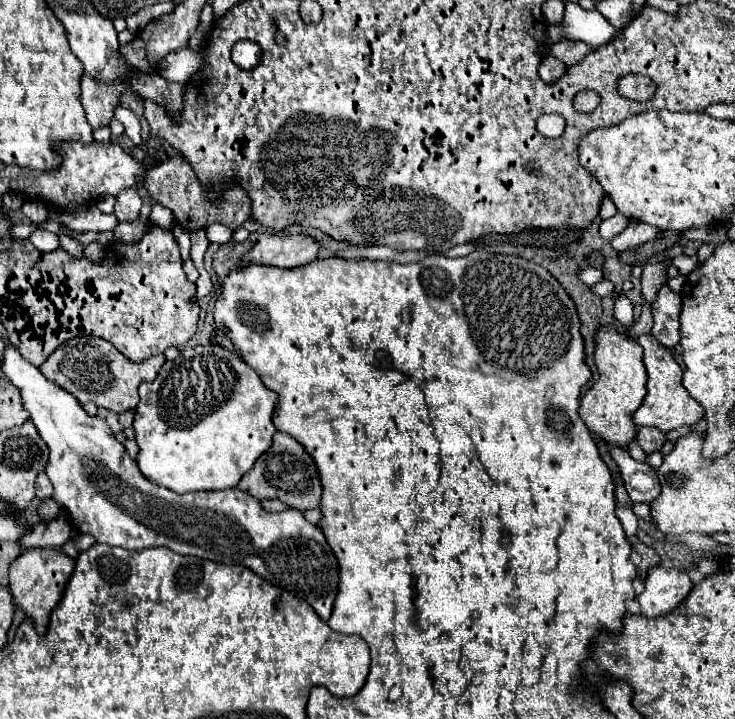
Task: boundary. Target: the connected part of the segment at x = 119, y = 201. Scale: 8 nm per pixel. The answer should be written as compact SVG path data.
M122 191L116 197L116 207L114 207L114 215L118 217L118 221L134 221L138 217L140 211L140 197L136 195L136 191Z

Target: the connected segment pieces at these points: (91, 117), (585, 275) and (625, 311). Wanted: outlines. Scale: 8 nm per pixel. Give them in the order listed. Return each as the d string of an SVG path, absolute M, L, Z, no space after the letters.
M88 73L82 75L82 105L92 129L100 129L100 125L108 125L114 119L114 109L120 105L126 89L130 89L126 83L108 85L96 81L96 77L88 77Z
M586 267L580 271L580 281L584 281L588 287L596 285L602 279L602 269L594 269L594 267Z
M620 297L616 301L616 305L614 305L614 317L616 317L616 321L624 329L628 329L632 325L632 303L626 297Z

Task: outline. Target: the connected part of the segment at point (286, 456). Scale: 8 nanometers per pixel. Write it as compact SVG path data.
M286 433L274 435L272 447L268 449L268 453L262 453L256 459L256 465L240 479L238 489L250 493L256 499L280 499L288 507L294 507L300 511L310 509L310 507L318 507L320 493L322 493L318 471L316 471L312 457L304 451L302 445L298 445L296 439L292 439Z

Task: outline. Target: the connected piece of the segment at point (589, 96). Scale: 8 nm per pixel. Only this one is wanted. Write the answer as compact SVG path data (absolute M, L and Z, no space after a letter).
M594 91L579 92L574 98L574 108L581 113L590 113L598 103L600 103L600 97Z

